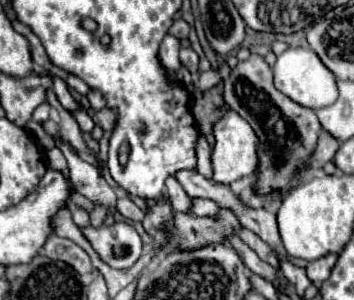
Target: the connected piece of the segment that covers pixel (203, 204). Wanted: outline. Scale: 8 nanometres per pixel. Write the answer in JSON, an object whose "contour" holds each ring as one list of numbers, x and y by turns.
{"contour":[[192,199,194,201,194,207,192,207,192,213,198,215,198,217,212,217,216,219,218,217,218,205,210,199]]}

